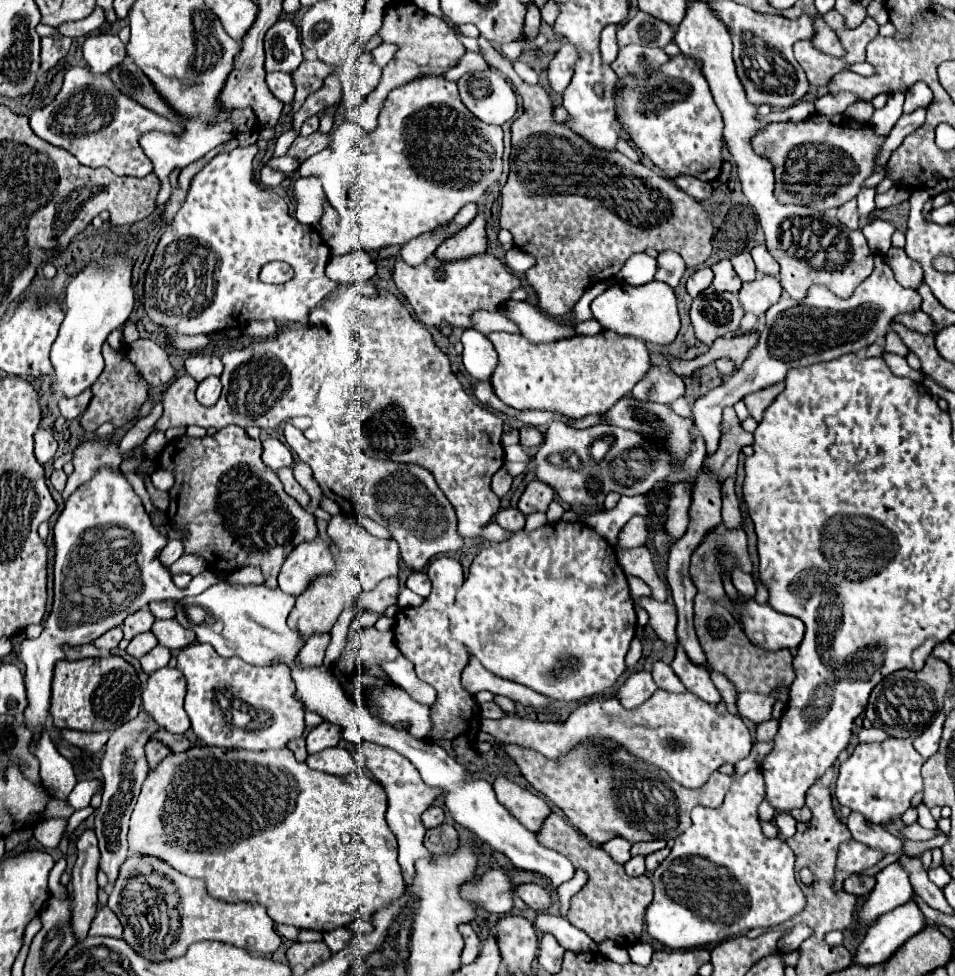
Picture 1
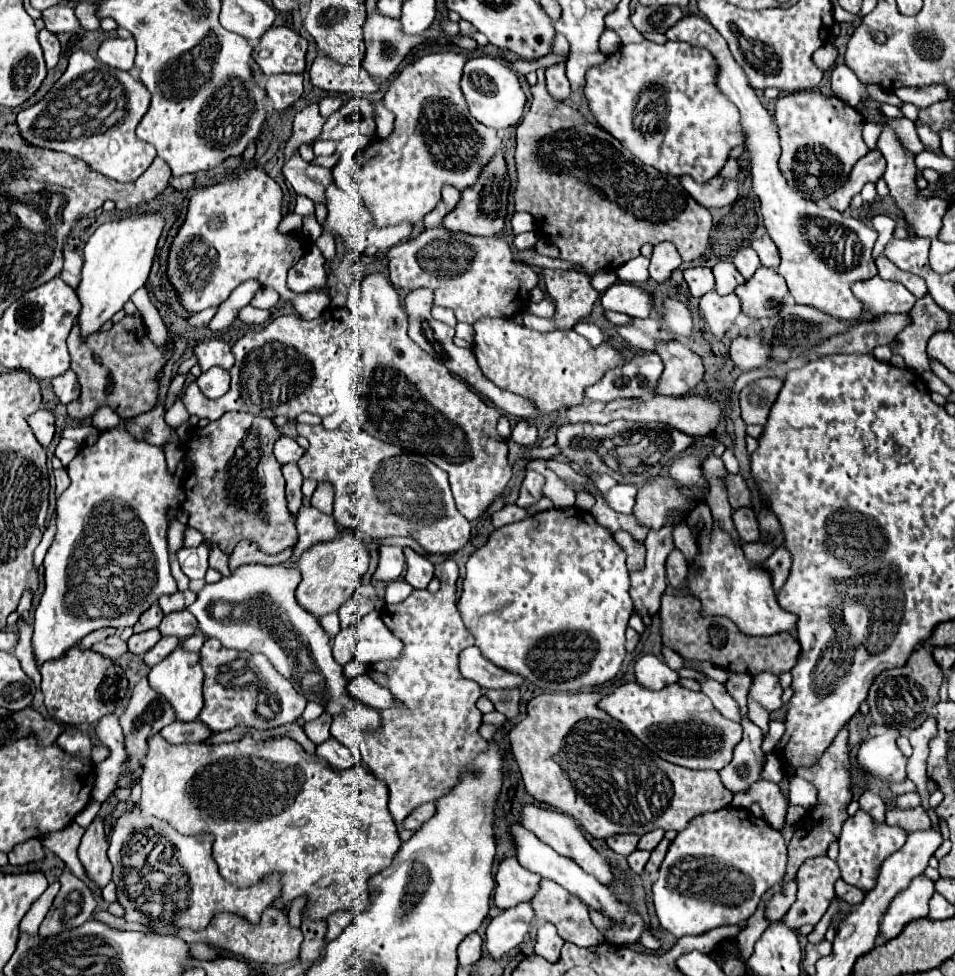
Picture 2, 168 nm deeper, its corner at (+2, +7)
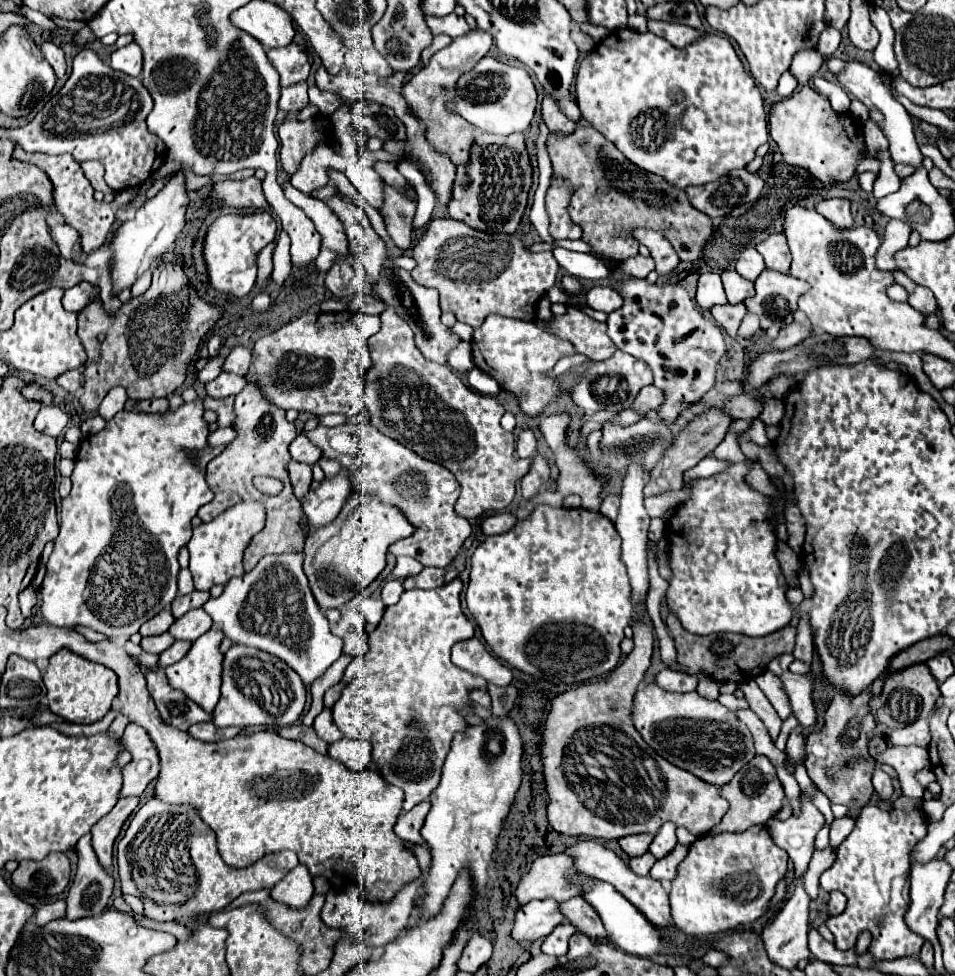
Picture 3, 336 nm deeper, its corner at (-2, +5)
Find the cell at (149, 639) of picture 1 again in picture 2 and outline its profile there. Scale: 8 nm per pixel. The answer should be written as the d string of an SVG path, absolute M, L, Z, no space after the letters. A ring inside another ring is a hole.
M150 629L146 633L138 633L138 635L132 635L128 639L128 651L130 653L136 653L136 655L144 655L148 649L152 649L158 641L160 641L160 631L158 629Z

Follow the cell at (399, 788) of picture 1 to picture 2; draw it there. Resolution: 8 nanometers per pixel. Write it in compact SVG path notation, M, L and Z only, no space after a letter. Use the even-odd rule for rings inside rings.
M446 559L438 565L434 565L434 575L440 575L440 591L430 593L425 590L414 591L406 601L396 605L386 605L380 613L384 625L404 643L402 659L398 661L380 661L372 667L368 667L368 673L372 679L384 687L388 687L404 705L408 711L398 709L386 709L380 711L382 715L382 729L378 733L362 733L346 725L342 717L334 717L332 723L332 737L348 747L358 747L362 753L364 763L370 767L370 771L382 779L388 785L390 801L388 809L394 819L394 823L400 827L404 819L412 813L414 807L436 801L444 793L448 793L466 773L468 765L474 763L474 759L488 749L488 741L484 741L478 735L478 727L482 723L482 713L476 709L476 701L480 697L480 685L464 679L458 669L458 657L460 651L474 645L474 637L470 631L460 623L460 615L456 611L456 581L458 581L458 565L454 559Z

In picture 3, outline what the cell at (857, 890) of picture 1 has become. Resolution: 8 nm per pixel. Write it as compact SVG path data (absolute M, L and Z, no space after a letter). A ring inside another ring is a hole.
M832 891L830 901L828 901L828 915L834 917L834 915L842 913L844 907L846 907L846 897L840 891Z

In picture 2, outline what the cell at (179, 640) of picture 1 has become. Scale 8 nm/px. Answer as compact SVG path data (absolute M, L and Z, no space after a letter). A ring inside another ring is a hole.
M178 611L178 613L168 613L164 615L162 619L162 625L158 627L160 633L166 637L166 635L174 635L178 639L186 639L186 637L192 637L198 629L198 621L192 613L188 611Z

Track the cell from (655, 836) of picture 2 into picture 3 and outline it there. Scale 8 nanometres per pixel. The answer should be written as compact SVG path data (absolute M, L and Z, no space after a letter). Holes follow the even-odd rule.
M664 823L658 831L658 835L654 837L652 845L650 845L650 853L656 855L656 859L666 857L670 851L674 851L678 839L676 839L676 825L674 823Z

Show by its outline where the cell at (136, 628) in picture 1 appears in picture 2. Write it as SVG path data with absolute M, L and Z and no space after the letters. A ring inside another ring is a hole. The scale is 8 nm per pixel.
M154 603L150 609L146 609L146 611L142 613L142 617L134 623L132 629L134 629L134 633L142 633L142 631L148 631L148 629L154 629L154 627L160 625L162 617L164 617L162 609Z

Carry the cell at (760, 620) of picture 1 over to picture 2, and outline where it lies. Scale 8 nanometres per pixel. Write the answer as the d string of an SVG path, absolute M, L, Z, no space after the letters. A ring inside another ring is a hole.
M714 523L712 535L698 537L698 565L702 567L702 575L694 577L692 571L688 575L688 589L702 601L704 615L724 615L736 623L736 627L746 635L776 635L776 633L792 633L796 629L798 617L794 613L784 611L772 589L770 575L762 569L762 565L750 565L740 549L724 531Z

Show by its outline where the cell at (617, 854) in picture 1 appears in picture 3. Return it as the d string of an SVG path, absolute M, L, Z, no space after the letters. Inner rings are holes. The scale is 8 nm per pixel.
M642 833L642 835L628 835L628 837L622 837L618 843L620 847L630 855L630 857L636 857L636 855L644 855L652 843L654 835L650 833Z

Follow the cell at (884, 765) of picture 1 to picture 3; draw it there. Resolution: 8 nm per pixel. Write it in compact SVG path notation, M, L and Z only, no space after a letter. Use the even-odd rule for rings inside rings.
M916 721L904 729L896 729L890 735L890 742L893 746L898 744L917 744L921 747L928 747L931 742L931 733L928 721Z

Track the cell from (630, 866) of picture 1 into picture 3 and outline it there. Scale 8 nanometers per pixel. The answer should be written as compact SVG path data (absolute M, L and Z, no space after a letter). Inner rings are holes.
M644 853L642 857L632 857L630 859L630 869L638 875L648 875L648 871L652 869L656 857L652 853Z

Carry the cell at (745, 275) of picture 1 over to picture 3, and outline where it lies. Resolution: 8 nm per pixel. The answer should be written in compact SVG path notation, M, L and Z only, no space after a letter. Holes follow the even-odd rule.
M746 247L740 253L740 259L736 261L736 271L748 279L748 281L756 281L756 277L766 269L762 255L754 249L754 247Z

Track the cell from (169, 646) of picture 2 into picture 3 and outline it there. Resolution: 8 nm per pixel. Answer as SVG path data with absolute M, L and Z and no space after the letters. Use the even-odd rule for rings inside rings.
M176 641L172 647L168 647L164 653L160 653L160 667L178 663L190 651L190 647L192 647L190 641Z

